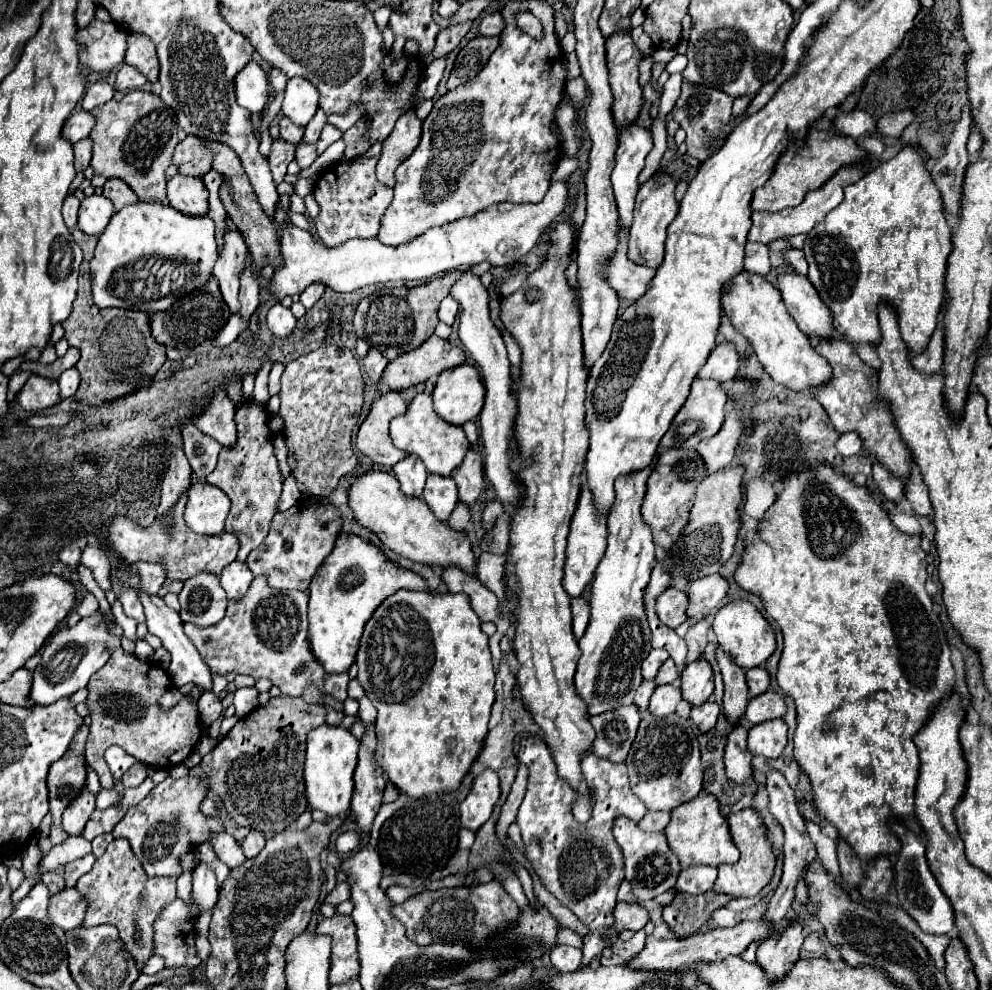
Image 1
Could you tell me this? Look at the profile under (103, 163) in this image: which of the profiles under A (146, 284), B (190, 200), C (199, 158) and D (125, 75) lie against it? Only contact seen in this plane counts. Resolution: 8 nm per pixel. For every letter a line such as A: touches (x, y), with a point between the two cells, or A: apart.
A: touches (153, 201)
B: touches (166, 193)
C: touches (173, 152)
D: touches (135, 88)

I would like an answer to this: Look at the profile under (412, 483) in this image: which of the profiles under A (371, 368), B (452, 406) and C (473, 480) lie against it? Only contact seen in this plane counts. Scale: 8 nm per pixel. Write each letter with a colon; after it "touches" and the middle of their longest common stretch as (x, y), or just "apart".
A: apart
B: apart
C: apart

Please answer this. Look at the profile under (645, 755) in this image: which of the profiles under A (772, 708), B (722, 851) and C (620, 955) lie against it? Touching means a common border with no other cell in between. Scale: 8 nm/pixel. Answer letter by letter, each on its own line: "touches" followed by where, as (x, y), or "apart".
A: apart
B: touches (687, 801)
C: apart

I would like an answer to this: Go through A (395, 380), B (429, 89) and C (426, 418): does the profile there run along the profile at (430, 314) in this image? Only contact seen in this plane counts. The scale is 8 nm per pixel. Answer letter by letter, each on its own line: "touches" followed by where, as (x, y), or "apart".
A: touches (412, 348)
B: apart
C: apart

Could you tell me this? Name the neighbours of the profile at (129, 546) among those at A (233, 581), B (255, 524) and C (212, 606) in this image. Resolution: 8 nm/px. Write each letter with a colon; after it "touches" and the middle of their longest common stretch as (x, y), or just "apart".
A: touches (225, 566)
B: touches (237, 540)
C: touches (200, 571)

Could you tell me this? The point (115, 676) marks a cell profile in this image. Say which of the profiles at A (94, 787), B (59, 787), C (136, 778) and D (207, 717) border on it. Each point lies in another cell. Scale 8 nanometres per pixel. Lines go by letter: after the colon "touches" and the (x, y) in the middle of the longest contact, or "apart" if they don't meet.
A: touches (96, 773)
B: touches (85, 745)
C: touches (143, 763)
D: touches (199, 717)

